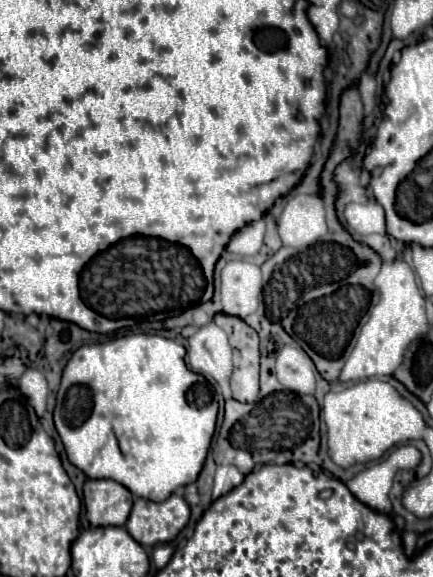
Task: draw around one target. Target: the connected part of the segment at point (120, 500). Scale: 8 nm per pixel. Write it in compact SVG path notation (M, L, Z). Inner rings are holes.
M87 480L83 500L91 526L125 526L133 506L133 494L115 480Z

